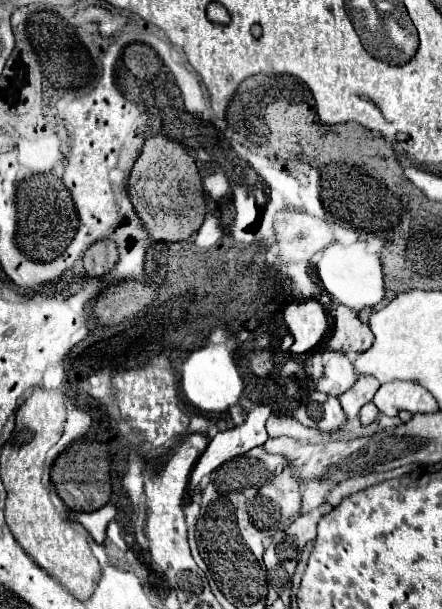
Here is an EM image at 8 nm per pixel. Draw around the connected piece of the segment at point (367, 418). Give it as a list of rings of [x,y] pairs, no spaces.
[[[368,402],[368,404],[364,404],[362,408],[360,408],[360,426],[368,426],[368,424],[372,424],[374,420],[376,420],[376,416],[378,416],[378,408],[372,404],[372,402]]]

